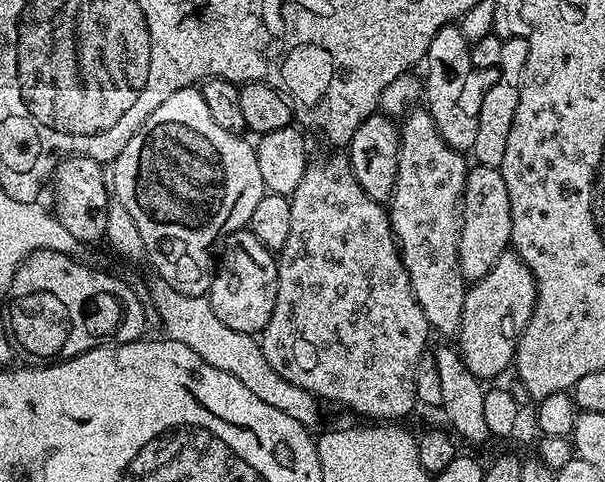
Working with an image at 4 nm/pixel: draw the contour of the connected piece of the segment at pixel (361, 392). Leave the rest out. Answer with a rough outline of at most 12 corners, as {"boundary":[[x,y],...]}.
{"boundary":[[350,160],[290,195],[281,375],[375,423],[416,408],[429,326]]}

